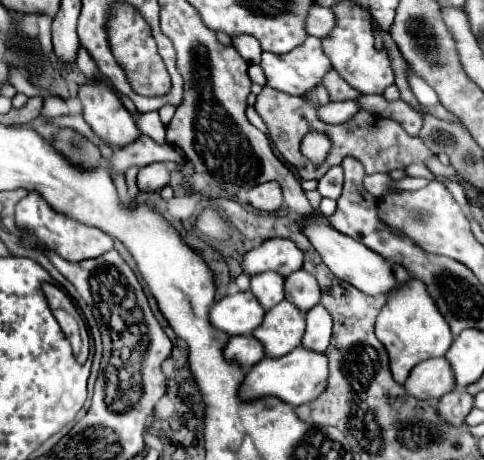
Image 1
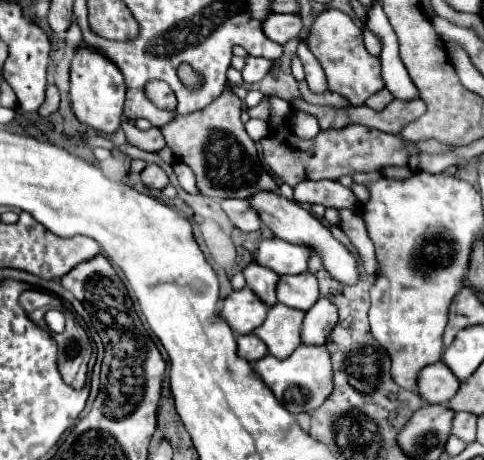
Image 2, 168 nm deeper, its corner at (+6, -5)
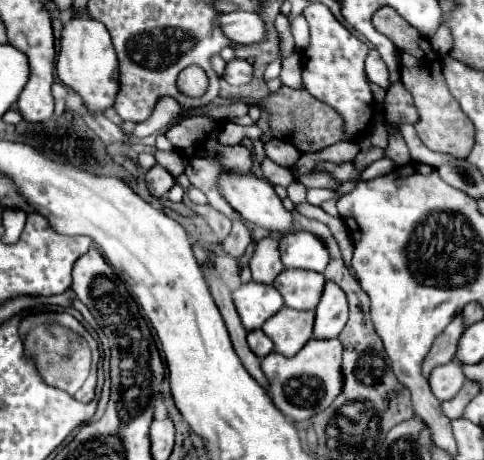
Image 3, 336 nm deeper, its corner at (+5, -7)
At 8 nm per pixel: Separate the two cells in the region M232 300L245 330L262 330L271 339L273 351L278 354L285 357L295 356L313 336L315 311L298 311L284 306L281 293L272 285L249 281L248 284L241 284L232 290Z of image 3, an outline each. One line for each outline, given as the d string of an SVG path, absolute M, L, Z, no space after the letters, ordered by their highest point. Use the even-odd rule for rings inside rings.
M255 281L232 290L232 300L242 326L248 332L261 329L268 318L284 307L283 298L276 287Z
M284 306L261 325L274 344L273 351L293 357L313 336L315 311L298 311Z

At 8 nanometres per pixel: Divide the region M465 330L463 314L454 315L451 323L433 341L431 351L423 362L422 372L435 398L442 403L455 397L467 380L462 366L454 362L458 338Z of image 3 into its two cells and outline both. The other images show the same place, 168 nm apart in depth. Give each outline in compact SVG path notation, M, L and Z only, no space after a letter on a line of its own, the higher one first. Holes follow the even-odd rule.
M462 313L454 315L453 320L449 323L445 330L433 341L431 351L427 354L423 362L422 372L425 377L430 376L430 372L436 366L447 364L454 361L454 354L458 344L458 338L466 330L466 324Z
M454 361L436 366L427 379L435 398L442 403L455 397L467 380L462 366Z

